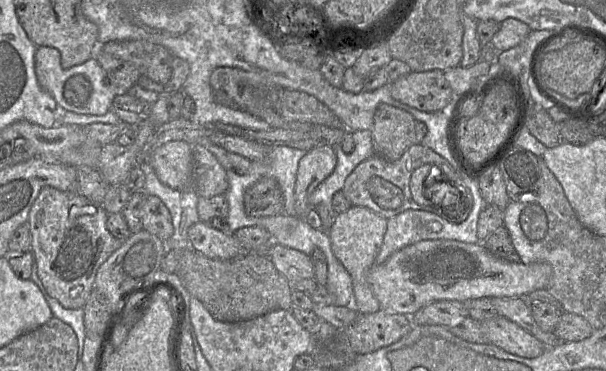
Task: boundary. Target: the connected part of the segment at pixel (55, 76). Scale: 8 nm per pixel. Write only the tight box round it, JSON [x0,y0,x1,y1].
[35,46,116,115]

